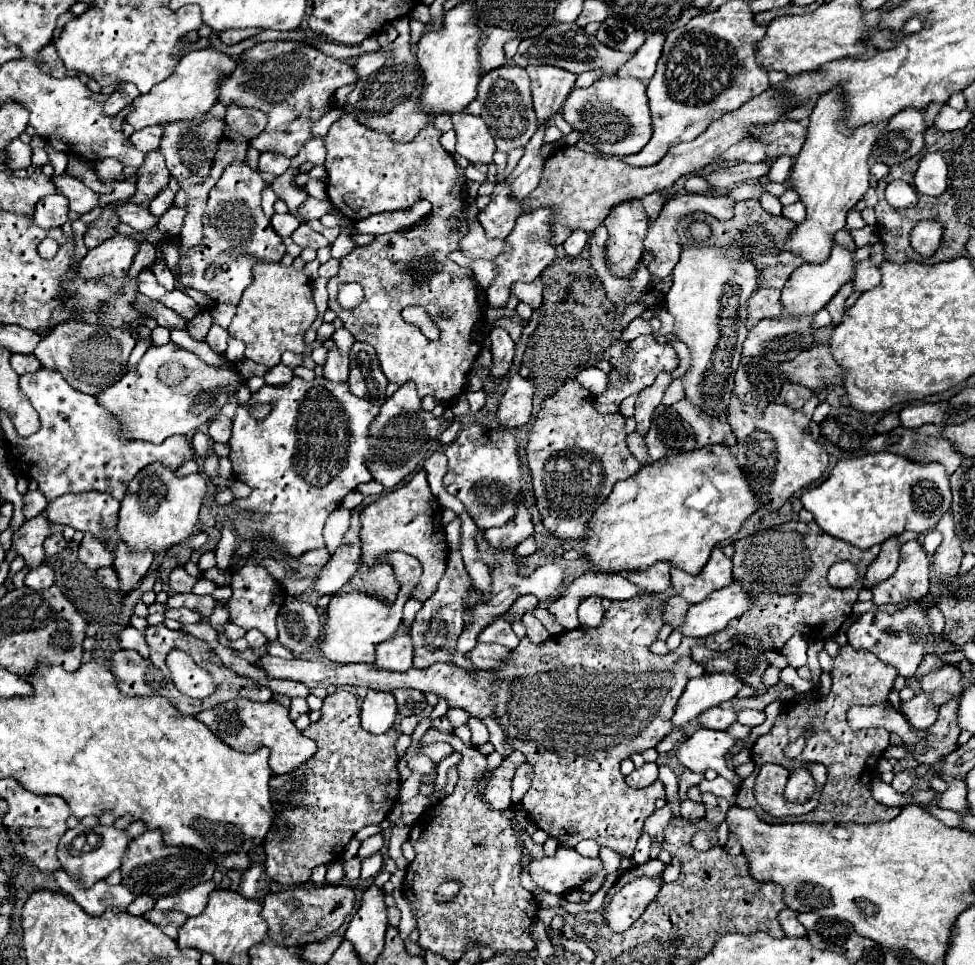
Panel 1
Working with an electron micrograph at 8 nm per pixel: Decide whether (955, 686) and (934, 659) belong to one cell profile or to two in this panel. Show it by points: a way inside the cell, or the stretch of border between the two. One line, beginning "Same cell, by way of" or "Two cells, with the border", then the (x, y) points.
Two cells, with the border (917, 676), (925, 675), (930, 671), (942, 670), (945, 666), (948, 665)

